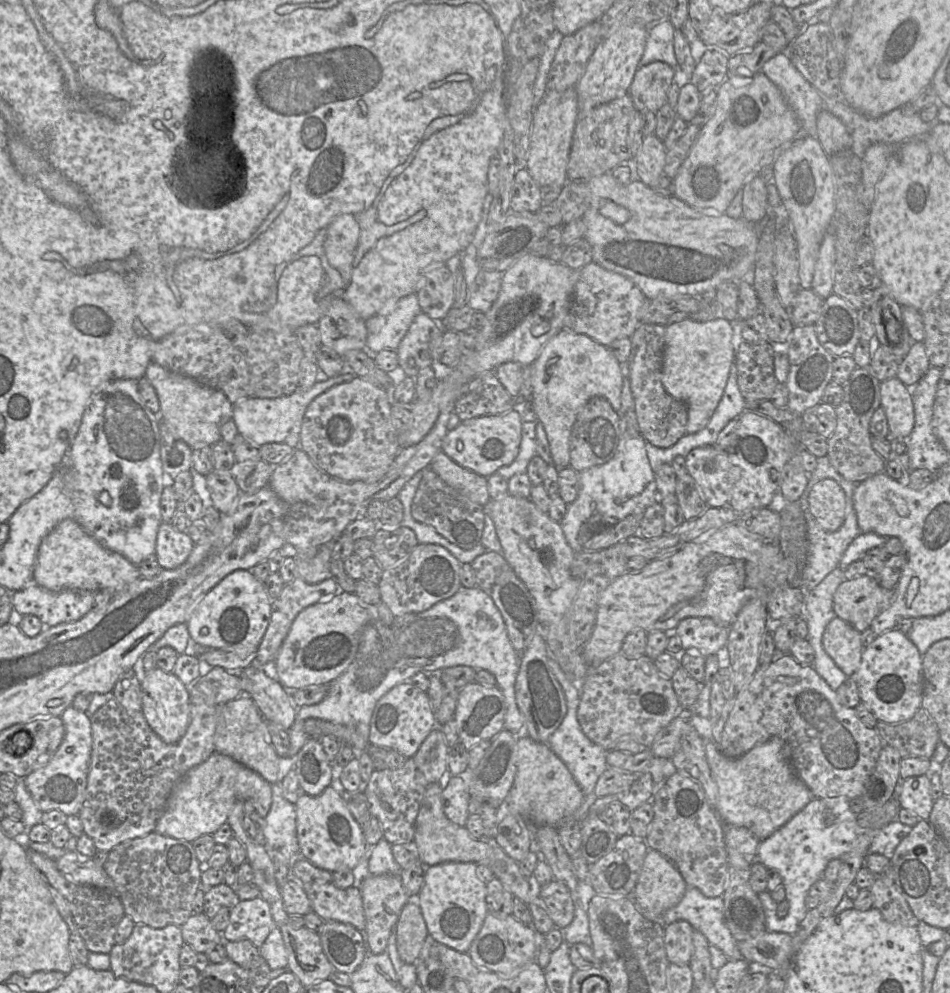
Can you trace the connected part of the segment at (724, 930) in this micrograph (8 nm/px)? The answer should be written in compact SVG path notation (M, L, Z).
M686 886L681 900L666 910L660 917L666 926L677 920L688 921L694 930L700 931L709 944L719 948L728 960L744 959L730 930L725 923L722 896L707 897L698 888Z

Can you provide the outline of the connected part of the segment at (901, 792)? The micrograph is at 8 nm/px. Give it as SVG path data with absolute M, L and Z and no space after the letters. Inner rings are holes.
M929 775L902 779L897 786L896 797L901 808L907 809L922 820L928 820L934 803Z

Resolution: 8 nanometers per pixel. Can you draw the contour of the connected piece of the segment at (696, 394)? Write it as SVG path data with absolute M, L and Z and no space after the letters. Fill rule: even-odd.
M724 318L704 323L686 319L666 326L662 385L669 395L687 405L686 434L694 434L705 428L719 404L729 378L731 364L735 360L732 335L730 322Z

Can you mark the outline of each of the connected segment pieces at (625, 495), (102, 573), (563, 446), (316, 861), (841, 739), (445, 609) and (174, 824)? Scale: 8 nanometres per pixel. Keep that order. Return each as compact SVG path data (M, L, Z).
M620 434L619 444L613 458L605 464L594 466L579 473L580 489L576 500L567 504L567 511L560 522L565 539L574 552L584 551L578 541L581 525L592 515L602 514L619 521L633 512L644 512L659 501L655 473L646 451L646 441L638 437L626 439Z
M67 518L56 525L42 540L37 553L32 582L50 591L82 589L96 592L109 588L117 593L140 577L137 565L120 553L101 545L76 521Z
M563 329L544 345L533 363L532 404L538 421L544 426L557 469L570 465L570 439L577 414L594 397L605 398L619 412L622 383L620 363L614 354L584 334Z
M338 784L328 786L320 795L310 796L303 792L296 801L296 833L300 855L318 868L331 873L353 870L365 860L370 849L363 830L341 798Z
M777 650L774 660L768 666L759 666L747 687L736 694L718 747L725 757L738 758L772 737L779 737L788 745L792 768L815 798L861 797L885 744L876 727L865 726L854 708L839 703L836 692L818 675L812 665L802 665L790 653L780 653Z
M461 587L452 597L442 600L431 608L418 613L408 613L394 618L391 625L384 624L374 617L362 629L358 651L349 667L328 688L325 698L317 704L301 706L297 709L295 720L287 730L290 739L289 755L280 757L281 766L294 767L294 757L305 744L308 735L304 731L304 723L308 718L317 718L346 726L351 731L352 749L355 756L366 750L369 745L370 721L378 700L394 686L410 680L416 673L432 674L444 668L469 666L475 670L486 670L492 673L501 691L506 712L504 729L515 735L521 735L525 729L525 720L518 709L515 697L515 683L520 668L520 657L513 648L506 625L499 609L496 607L489 592L478 587Z
M214 752L203 763L190 769L174 786L154 832L192 842L201 835L212 835L223 823L237 801L250 799L262 818L272 804L272 787L260 774L230 756Z

